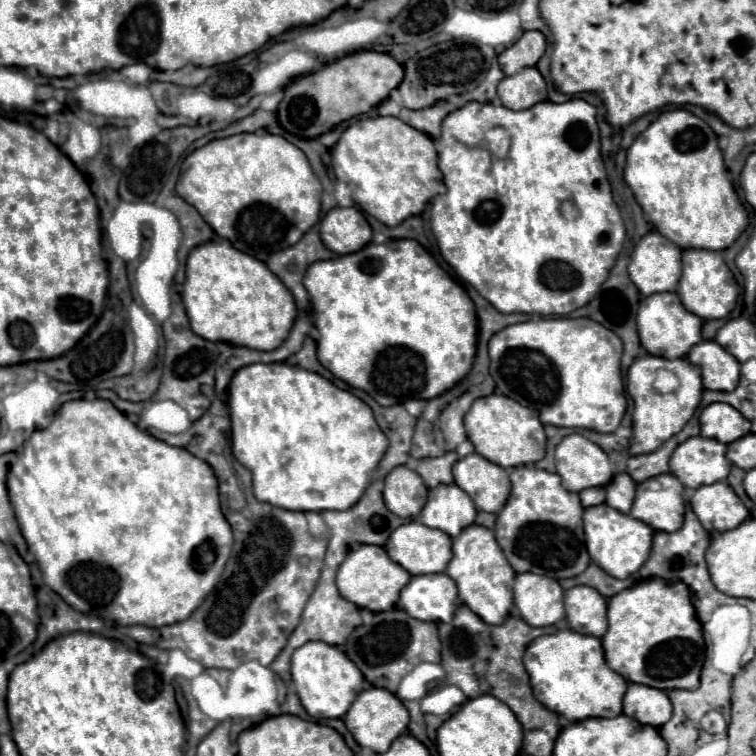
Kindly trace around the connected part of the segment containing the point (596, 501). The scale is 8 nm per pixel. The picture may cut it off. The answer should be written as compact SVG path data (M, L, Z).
M591 487L587 491L579 493L583 507L593 507L593 505L601 505L605 501L605 489L603 487Z

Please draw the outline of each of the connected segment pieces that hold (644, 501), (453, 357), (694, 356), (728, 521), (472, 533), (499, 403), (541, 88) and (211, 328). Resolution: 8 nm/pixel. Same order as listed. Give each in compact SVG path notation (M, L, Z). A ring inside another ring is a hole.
M665 473L637 485L631 517L647 523L655 531L677 531L683 525L685 487L675 475Z
M391 239L383 245L369 243L361 251L341 255L327 261L317 261L307 267L303 285L311 297L313 315L315 315L315 327L319 329L319 343L317 343L317 359L325 369L329 369L337 379L345 381L353 389L363 389L369 393L379 405L397 405L407 399L433 399L445 391L449 391L455 383L459 383L473 365L473 357L477 351L477 315L475 305L469 299L467 291L451 279L451 275L437 265L437 261L413 239Z
M715 341L697 343L689 355L689 363L701 369L703 387L711 391L733 391L739 383L741 363Z
M725 483L699 487L689 503L707 531L729 531L749 517L743 501Z
M471 525L467 531L461 531L453 539L453 559L449 561L447 575L455 579L459 589L459 599L471 607L485 623L499 625L509 615L509 609L513 607L513 579L515 571L507 563L501 547L495 541L495 535L491 529L481 525Z
M493 393L489 397L477 399L471 405L471 409L465 415L465 431L475 447L475 453L507 469L507 467L537 463L545 457L547 437L537 417L539 415L535 415L535 411L531 411L529 407L523 407L517 401L507 399L505 395Z
M527 67L517 75L505 77L497 87L499 99L507 109L521 111L547 99L547 89L541 73L535 67Z
M207 241L189 253L181 299L195 335L259 351L277 349L297 315L293 295L277 275L259 259L231 247L229 241Z

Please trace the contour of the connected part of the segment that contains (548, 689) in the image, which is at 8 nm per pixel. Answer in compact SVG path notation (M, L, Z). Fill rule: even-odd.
M571 629L541 635L529 643L523 655L523 665L529 673L535 699L549 711L565 715L571 723L589 717L617 717L623 711L621 701L627 691L627 681L607 667L601 639L593 635L579 635Z

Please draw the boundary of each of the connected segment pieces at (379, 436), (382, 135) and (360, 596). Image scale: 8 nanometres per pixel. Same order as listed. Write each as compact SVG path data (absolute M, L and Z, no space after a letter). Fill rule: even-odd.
M253 363L253 365L241 367L229 383L229 415L231 415L231 449L233 449L235 459L253 473L255 497L259 501L265 501L265 503L271 503L275 507L289 509L289 511L325 511L325 509L345 511L345 509L349 509L351 505L355 505L359 501L359 497L367 489L371 473L379 465L379 461L387 449L387 437L375 423L375 417L373 417L373 411L369 409L369 405L365 405L351 391L339 389L329 379L325 379L317 373L305 371L297 365L289 365L289 363Z
M362 116L351 122L349 127L344 125L343 135L335 147L326 148L331 154L331 163L337 181L347 183L353 191L353 201L365 211L367 215L375 217L377 221L395 227L411 215L421 215L425 205L435 197L445 193L443 175L437 167L437 151L429 135L413 129L405 121L397 117L368 117Z
M361 545L359 549L351 551L337 571L337 589L343 599L355 603L357 607L369 611L389 611L395 607L399 599L399 591L409 583L409 573L393 563L383 547L375 545Z

